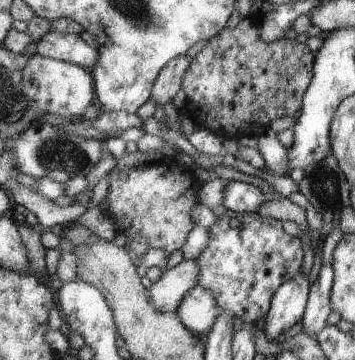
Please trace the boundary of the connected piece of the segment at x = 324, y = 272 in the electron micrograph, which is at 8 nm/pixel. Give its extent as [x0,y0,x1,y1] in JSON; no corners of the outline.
[301,265,333,335]

